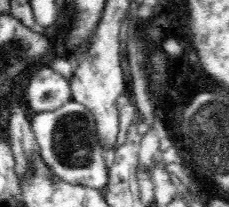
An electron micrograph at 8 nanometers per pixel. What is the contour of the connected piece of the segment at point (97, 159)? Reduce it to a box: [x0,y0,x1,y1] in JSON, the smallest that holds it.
[31,100,108,188]

